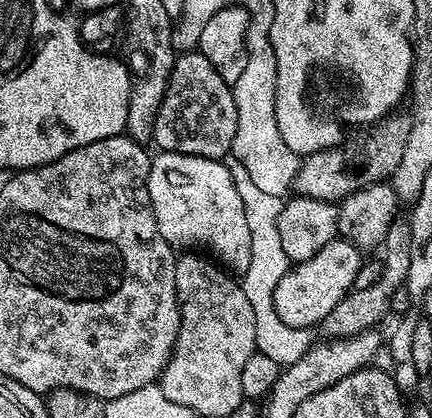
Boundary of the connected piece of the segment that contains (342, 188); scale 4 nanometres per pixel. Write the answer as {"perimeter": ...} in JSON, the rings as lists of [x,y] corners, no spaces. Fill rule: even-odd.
{"perimeter":[[[400,114],[385,115],[367,129],[361,130],[357,139],[349,138],[339,145],[317,149],[313,155],[307,156],[296,174],[295,194],[339,204],[347,195],[353,195],[359,187],[369,187],[371,183],[391,180],[402,161],[402,152],[405,151],[406,141],[410,138],[412,124],[411,114]]]}

